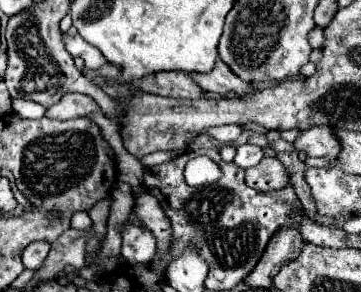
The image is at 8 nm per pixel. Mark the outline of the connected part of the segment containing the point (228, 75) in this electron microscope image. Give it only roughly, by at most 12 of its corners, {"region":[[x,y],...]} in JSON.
{"region":[[220,58],[210,74],[188,74],[220,96],[246,96],[250,84]]}

